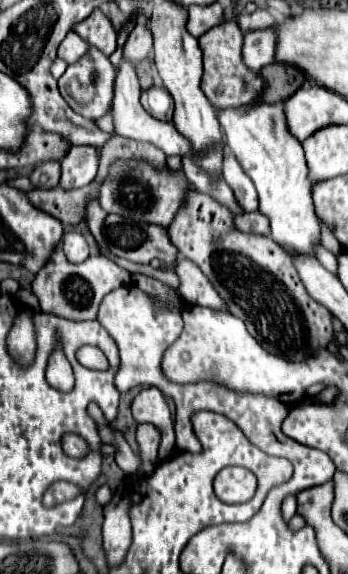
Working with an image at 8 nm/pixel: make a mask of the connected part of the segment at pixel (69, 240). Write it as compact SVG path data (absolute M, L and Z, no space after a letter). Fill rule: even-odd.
M75 231L65 233L61 247L71 263L83 263L89 257L89 247L87 247L87 241L81 233L75 233Z

